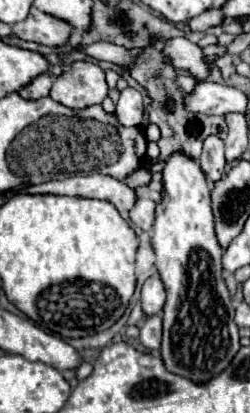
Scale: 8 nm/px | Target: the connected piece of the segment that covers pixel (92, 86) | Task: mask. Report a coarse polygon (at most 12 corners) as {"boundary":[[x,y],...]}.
{"boundary":[[75,60],[49,96],[69,108],[101,104],[105,72]]}

